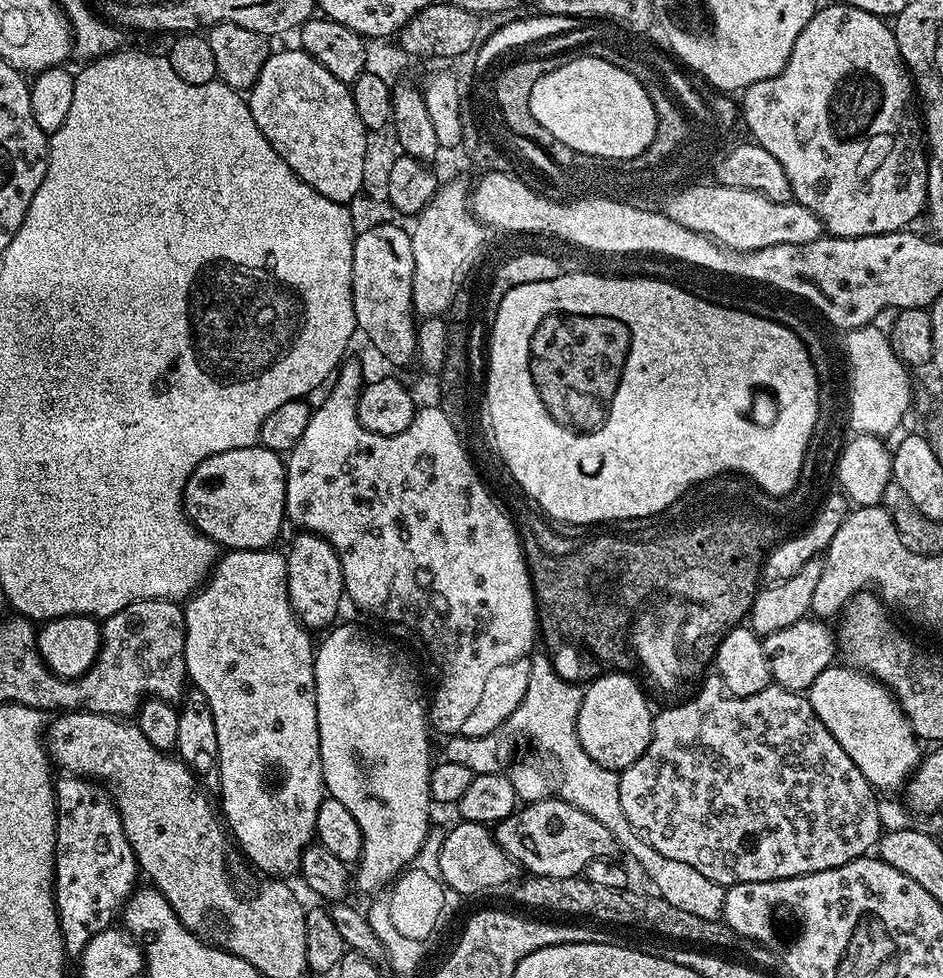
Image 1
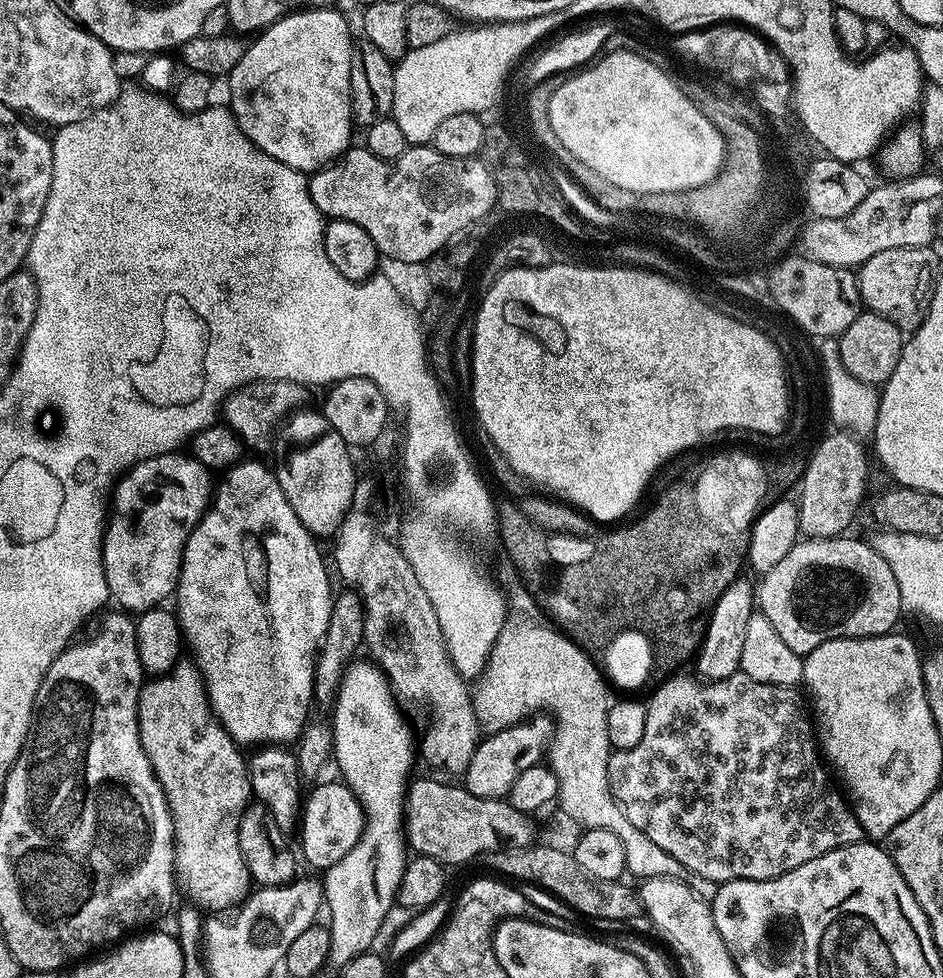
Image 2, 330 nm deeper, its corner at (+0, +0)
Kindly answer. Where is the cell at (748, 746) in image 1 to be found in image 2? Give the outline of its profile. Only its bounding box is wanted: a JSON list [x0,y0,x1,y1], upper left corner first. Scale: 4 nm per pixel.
[608,674,865,886]

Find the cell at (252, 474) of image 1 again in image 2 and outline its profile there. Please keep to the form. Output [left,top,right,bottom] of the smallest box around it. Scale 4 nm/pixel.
[102,450,210,613]

